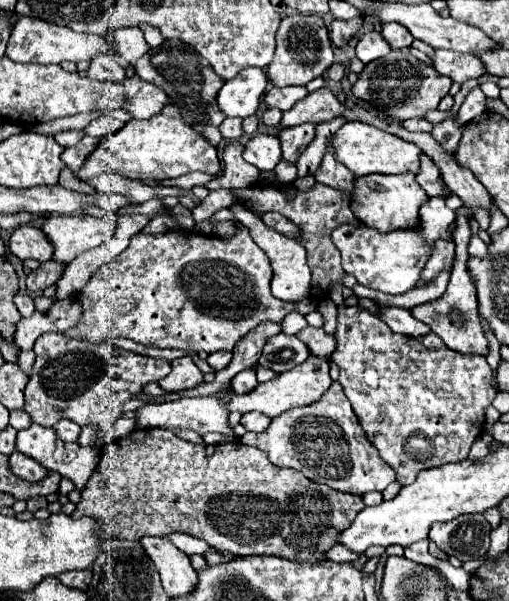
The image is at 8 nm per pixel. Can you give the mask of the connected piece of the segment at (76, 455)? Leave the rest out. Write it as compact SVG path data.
M32 423L28 429L24 431L18 431L18 437L16 437L16 451L36 459L38 463L42 463L46 469L52 469L52 471L58 471L62 477L70 479L74 483L74 487L78 491L84 489L84 485L88 483L90 475L94 473L94 467L96 467L96 455L98 455L98 449L96 447L82 447L78 443L64 443L56 437L54 429L50 427L42 427L42 425L36 425Z

